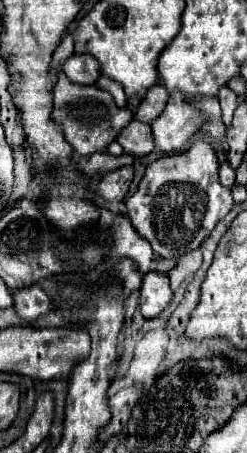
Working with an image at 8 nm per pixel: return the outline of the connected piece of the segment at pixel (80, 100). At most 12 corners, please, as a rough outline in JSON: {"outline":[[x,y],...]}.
{"outline":[[59,71],[53,119],[81,157],[103,151],[135,111]]}

